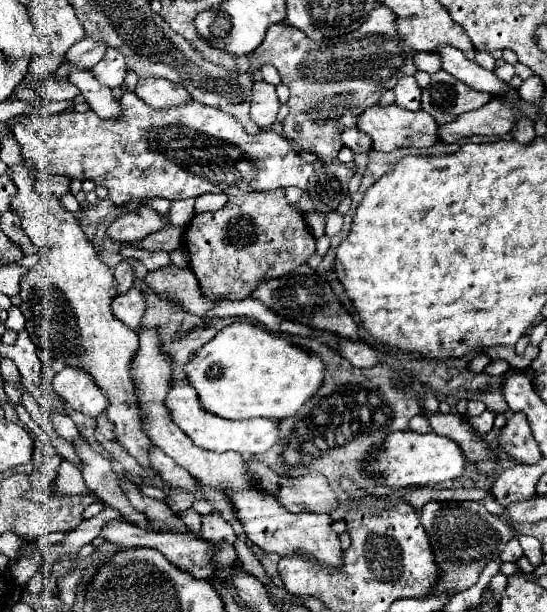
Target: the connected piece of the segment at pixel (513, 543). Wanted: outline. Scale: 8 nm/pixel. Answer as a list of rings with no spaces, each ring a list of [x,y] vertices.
[[[516,536],[516,538],[510,540],[510,544],[506,544],[504,554],[500,556],[500,560],[502,560],[502,562],[516,562],[520,556],[524,556],[524,552],[522,552],[520,542],[518,542],[518,536]]]

